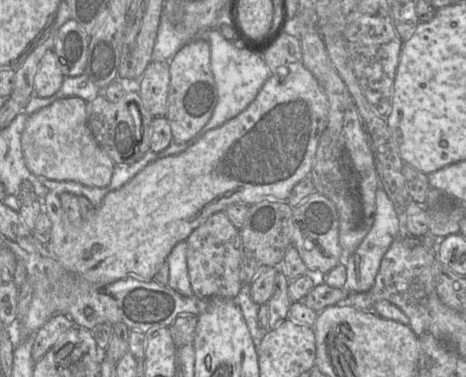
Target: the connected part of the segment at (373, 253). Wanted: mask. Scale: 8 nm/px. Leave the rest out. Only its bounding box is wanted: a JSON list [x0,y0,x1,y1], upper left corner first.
[344,187,403,293]

